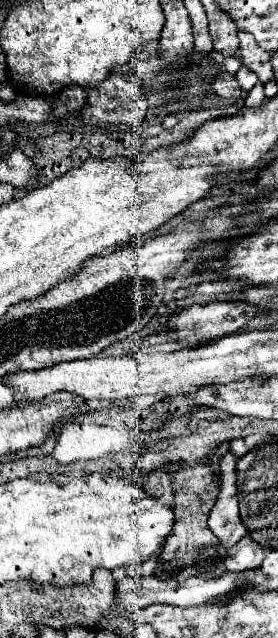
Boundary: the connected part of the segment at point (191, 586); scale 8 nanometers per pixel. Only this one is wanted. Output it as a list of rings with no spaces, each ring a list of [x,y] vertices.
[[[225,572],[221,578],[213,578],[213,580],[205,580],[205,578],[199,578],[199,576],[189,576],[187,580],[183,582],[177,582],[177,580],[159,580],[155,576],[145,576],[141,578],[139,582],[135,582],[133,578],[123,578],[117,582],[119,584],[119,600],[121,600],[121,610],[129,610],[129,612],[135,612],[135,610],[141,610],[149,604],[175,604],[175,606],[183,606],[183,608],[189,608],[189,606],[197,606],[197,604],[205,604],[217,596],[223,596],[223,594],[229,594],[233,590],[237,590],[239,586],[239,574],[237,572]]]

